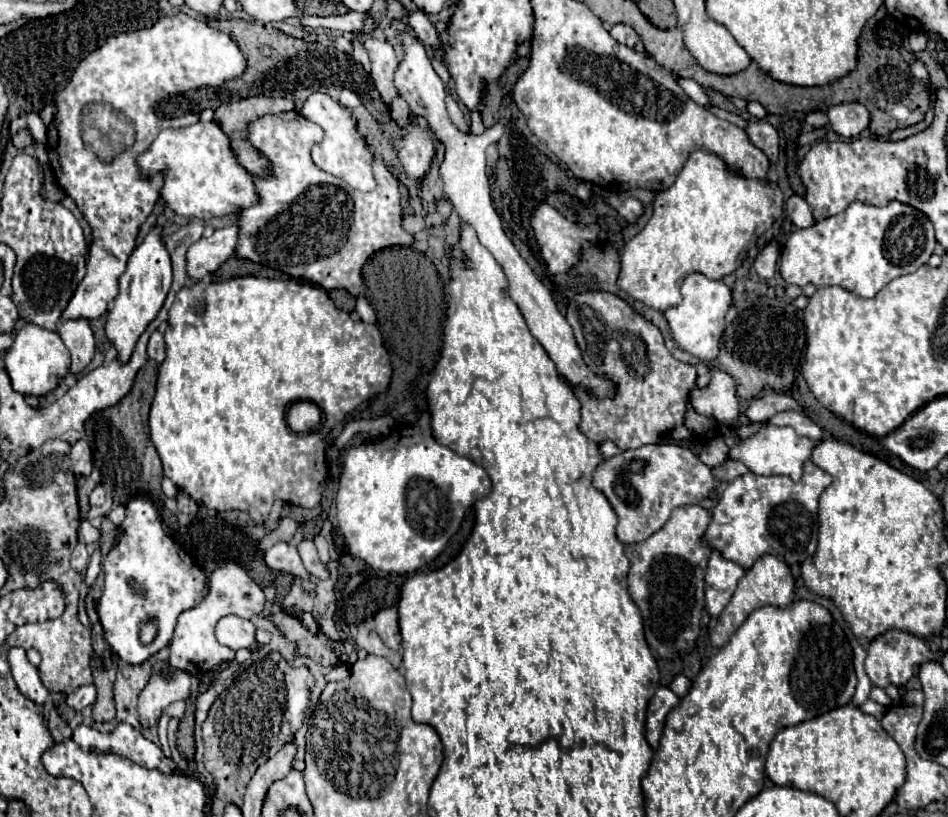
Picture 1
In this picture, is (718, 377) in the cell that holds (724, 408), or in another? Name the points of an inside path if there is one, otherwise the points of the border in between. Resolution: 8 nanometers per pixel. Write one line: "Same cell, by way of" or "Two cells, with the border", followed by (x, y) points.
Same cell, by way of (720, 393)

